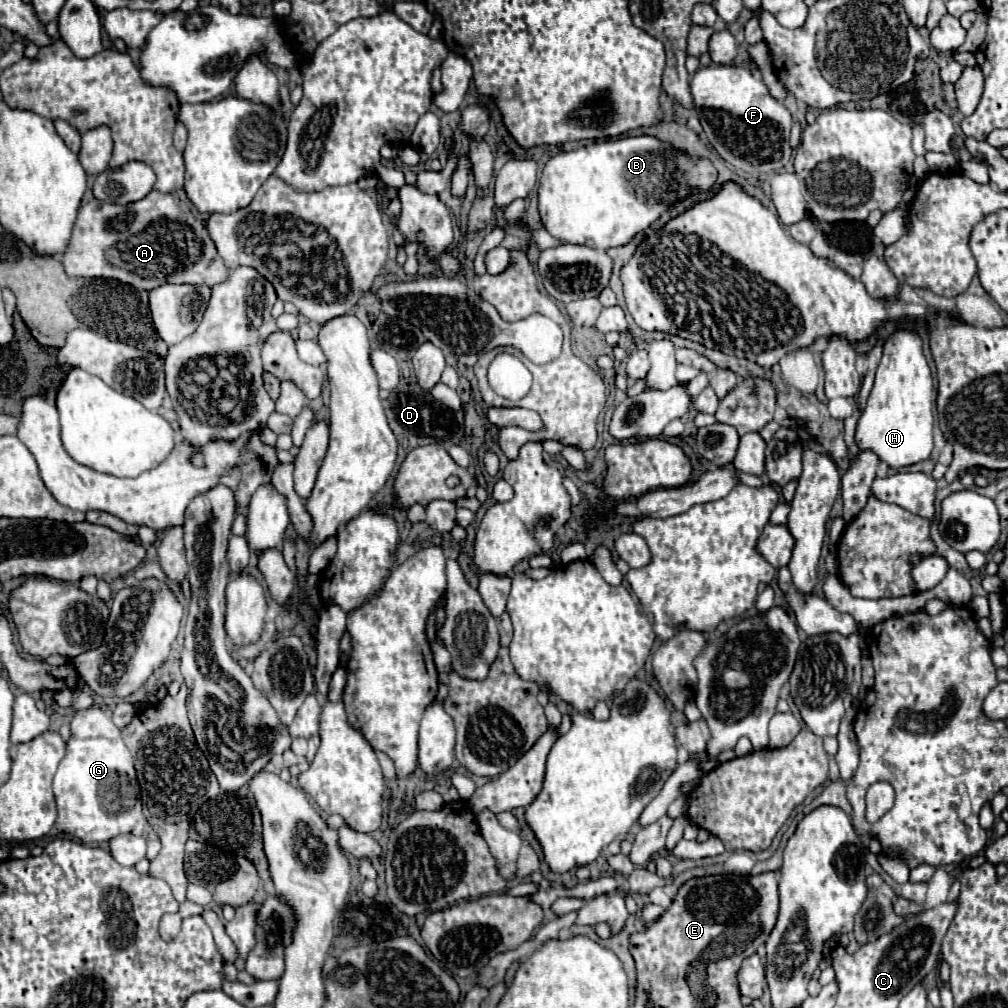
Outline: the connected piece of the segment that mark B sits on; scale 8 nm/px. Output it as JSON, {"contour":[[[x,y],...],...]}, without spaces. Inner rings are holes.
{"contour":[[[621,137],[551,157],[541,175],[539,213],[545,229],[565,243],[577,243],[595,249],[621,247],[627,245],[635,235],[649,229],[675,201],[685,199],[691,191],[711,191],[715,181],[717,169],[709,159],[691,157],[669,143],[659,141],[657,137]]]}

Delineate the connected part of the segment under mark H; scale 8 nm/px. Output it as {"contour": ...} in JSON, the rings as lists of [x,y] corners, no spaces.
{"contour":[[[895,329],[885,345],[883,357],[875,373],[875,383],[863,415],[857,423],[857,445],[871,449],[881,461],[899,469],[923,459],[933,451],[933,377],[923,355],[923,341],[917,329]]]}

